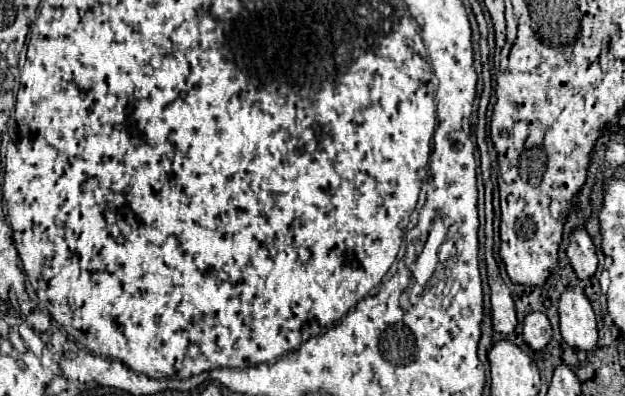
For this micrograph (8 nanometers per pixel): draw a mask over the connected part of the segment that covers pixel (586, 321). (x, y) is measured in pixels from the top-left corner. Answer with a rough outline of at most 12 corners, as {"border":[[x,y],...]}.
{"border":[[569,286],[559,300],[563,340],[589,352],[597,322],[583,288]]}

